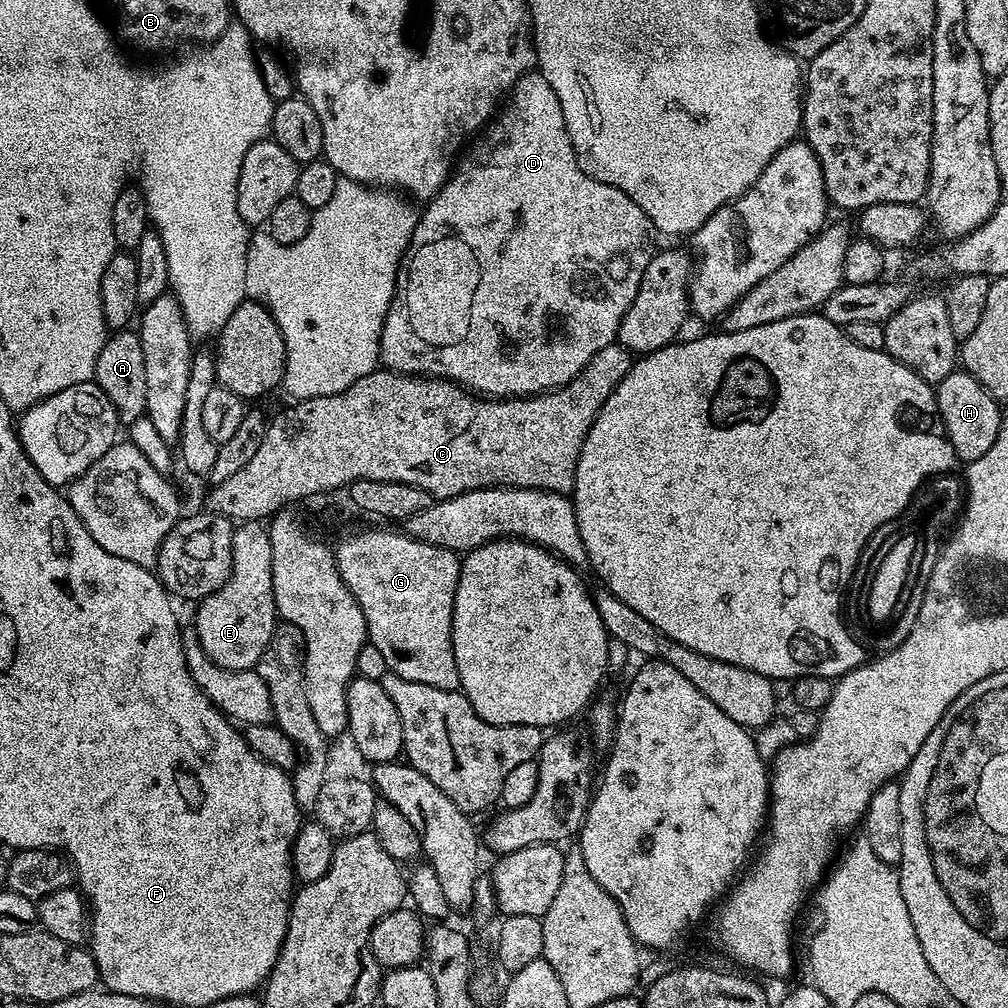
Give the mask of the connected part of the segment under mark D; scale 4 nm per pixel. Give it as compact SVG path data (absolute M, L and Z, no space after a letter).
M533 70L528 75L521 76L511 90L510 99L512 101L509 104L507 101L495 113L491 123L471 141L470 147L463 153L464 161L462 156L447 182L427 201L425 208L428 209L419 213L410 246L400 259L396 293L384 319L380 339L380 364L385 369L405 374L438 376L484 398L534 396L551 392L553 388L561 388L563 384L573 380L584 369L586 362L590 362L590 358L598 354L598 350L616 340L616 331L620 329L626 310L630 310L638 294L642 274L650 259L648 215L644 213L642 206L638 206L638 202L634 202L634 198L622 194L622 190L614 186L606 186L606 182L590 178L582 170L582 166L578 166L574 146L562 118L562 106L558 102L558 94L550 90L550 82L546 82L539 71Z

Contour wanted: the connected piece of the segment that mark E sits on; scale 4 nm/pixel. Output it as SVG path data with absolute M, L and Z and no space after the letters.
M243 521L232 534L232 573L221 588L214 590L196 608L196 640L200 648L213 660L217 669L226 672L246 672L255 669L262 654L269 649L272 632L278 623L278 613L274 602L274 582L272 581L272 555L268 529L261 521Z

